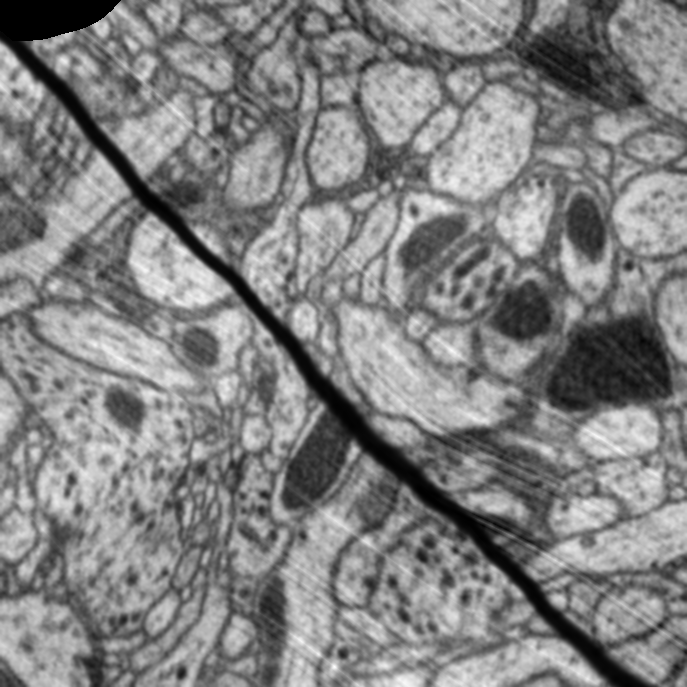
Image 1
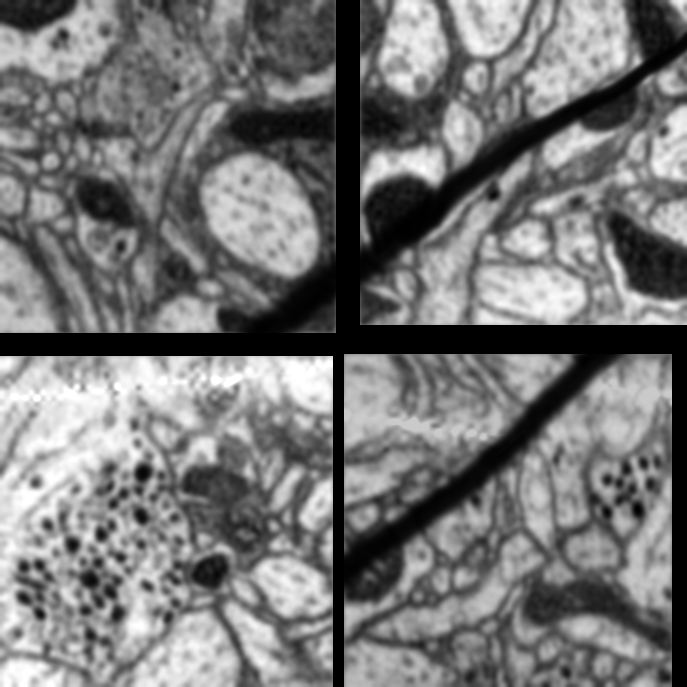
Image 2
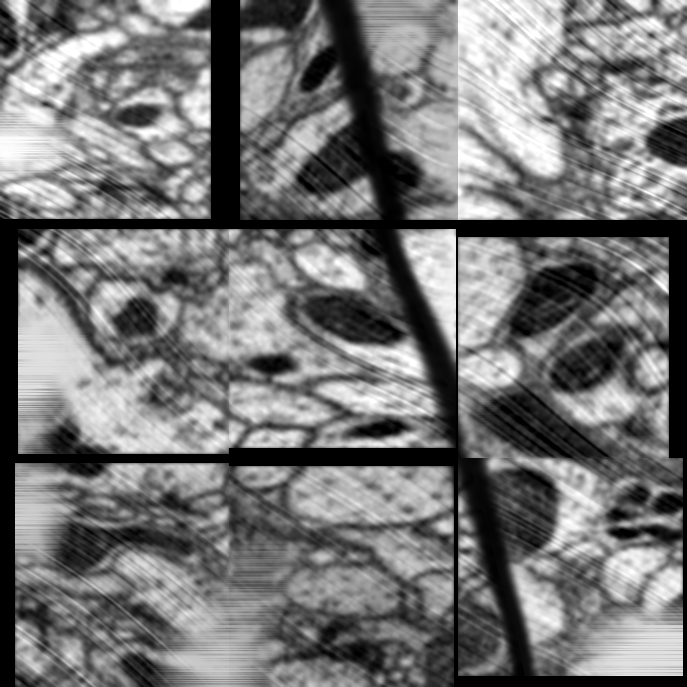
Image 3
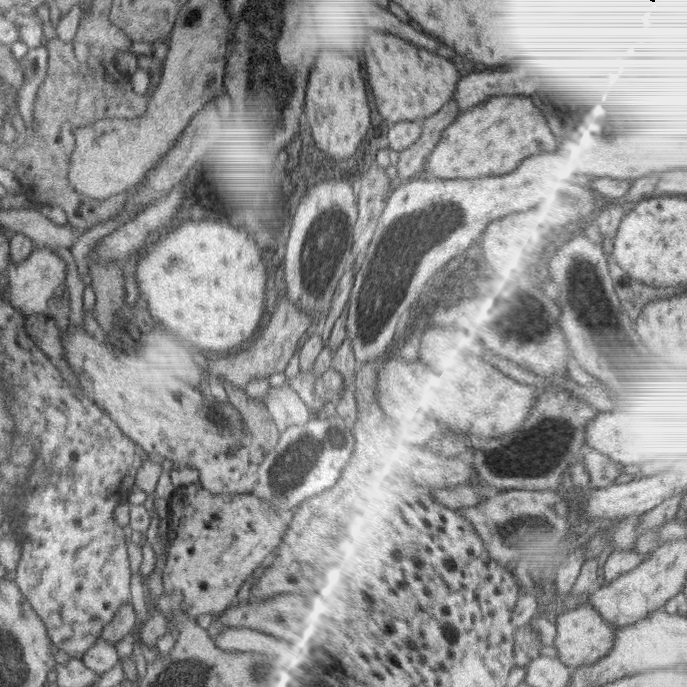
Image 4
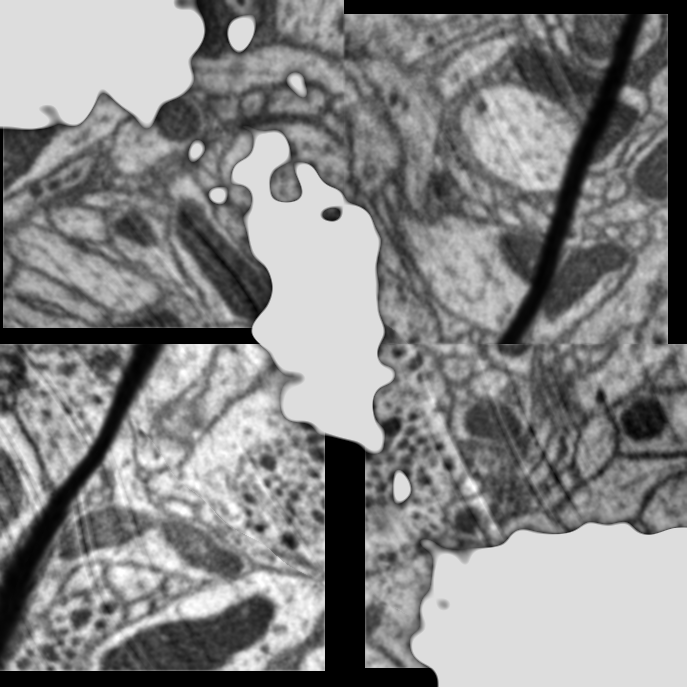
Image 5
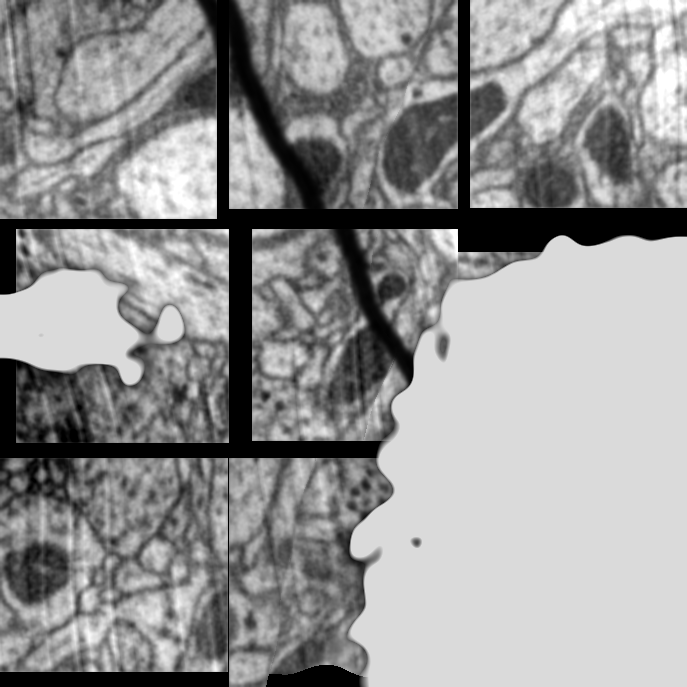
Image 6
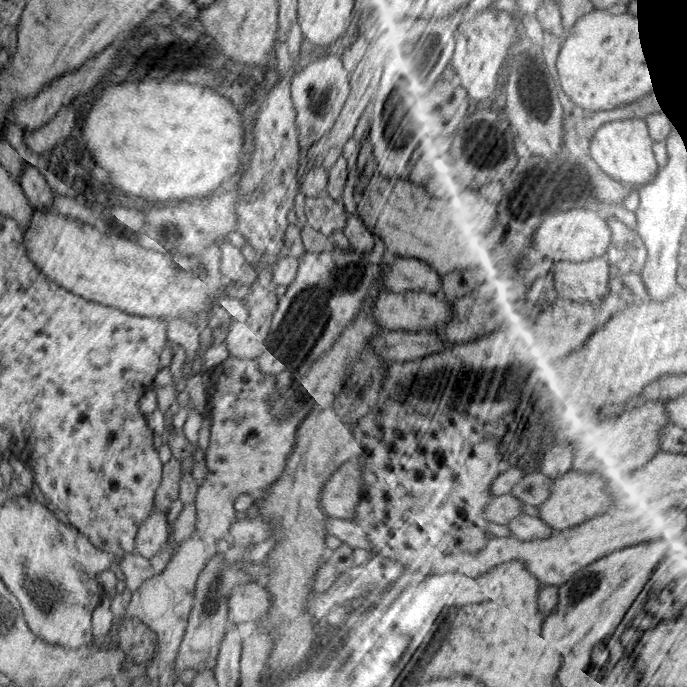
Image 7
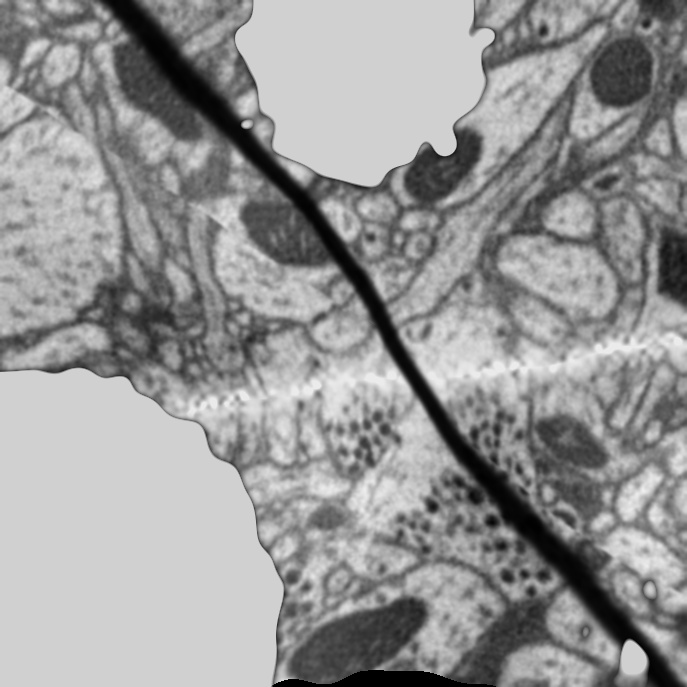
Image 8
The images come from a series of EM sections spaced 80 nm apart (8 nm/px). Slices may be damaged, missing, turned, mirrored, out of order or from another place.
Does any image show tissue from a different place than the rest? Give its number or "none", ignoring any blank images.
3

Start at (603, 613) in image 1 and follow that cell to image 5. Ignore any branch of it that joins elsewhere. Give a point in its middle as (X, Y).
(601, 506)

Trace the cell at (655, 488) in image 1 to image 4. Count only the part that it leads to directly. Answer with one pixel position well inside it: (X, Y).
(604, 472)

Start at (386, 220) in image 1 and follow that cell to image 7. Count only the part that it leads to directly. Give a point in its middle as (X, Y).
(364, 83)

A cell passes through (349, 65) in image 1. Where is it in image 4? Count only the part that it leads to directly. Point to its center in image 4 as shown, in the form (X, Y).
(375, 17)

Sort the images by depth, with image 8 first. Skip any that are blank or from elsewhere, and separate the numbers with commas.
8, 2, 5, 4, 6, 7, 1

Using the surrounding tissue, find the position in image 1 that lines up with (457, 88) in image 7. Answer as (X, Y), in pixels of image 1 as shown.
(503, 250)

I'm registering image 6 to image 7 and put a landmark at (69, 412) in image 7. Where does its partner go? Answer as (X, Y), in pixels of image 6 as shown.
(114, 418)

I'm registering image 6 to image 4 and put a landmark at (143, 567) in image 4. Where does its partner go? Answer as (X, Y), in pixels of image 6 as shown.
(191, 468)

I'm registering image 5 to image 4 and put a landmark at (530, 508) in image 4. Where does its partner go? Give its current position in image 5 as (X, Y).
(495, 389)

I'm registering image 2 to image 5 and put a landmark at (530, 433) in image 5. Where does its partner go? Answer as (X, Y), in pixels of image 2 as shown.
(250, 484)

